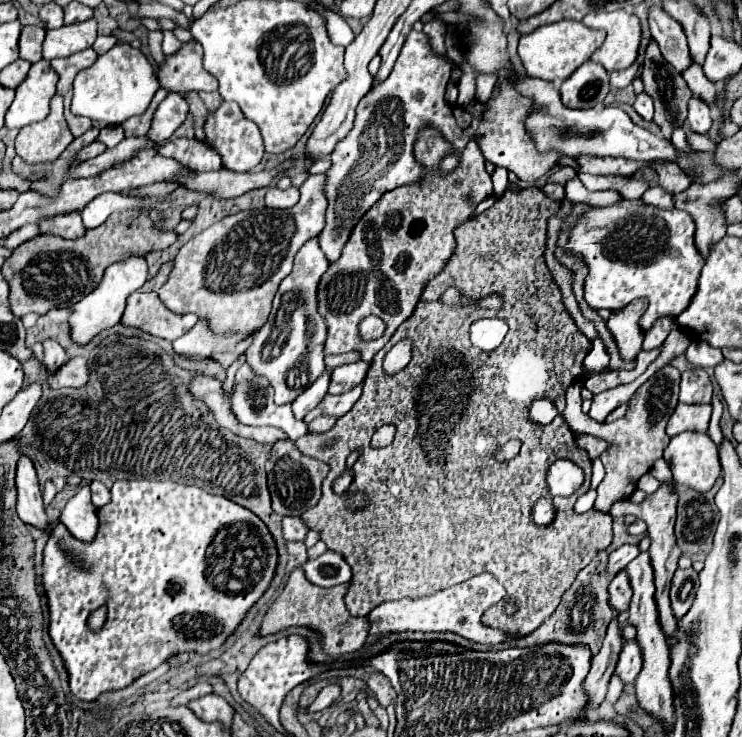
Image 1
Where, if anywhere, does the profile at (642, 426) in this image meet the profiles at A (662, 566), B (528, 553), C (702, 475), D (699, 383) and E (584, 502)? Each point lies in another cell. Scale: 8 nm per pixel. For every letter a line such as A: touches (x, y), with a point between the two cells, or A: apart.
A: touches (617, 502)
B: touches (565, 392)
C: touches (665, 447)
D: touches (678, 387)
E: touches (595, 498)

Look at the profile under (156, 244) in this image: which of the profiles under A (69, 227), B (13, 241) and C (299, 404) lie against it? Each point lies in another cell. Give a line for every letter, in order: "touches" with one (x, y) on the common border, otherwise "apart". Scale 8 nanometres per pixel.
A: touches (63, 236)
B: touches (27, 240)
C: apart

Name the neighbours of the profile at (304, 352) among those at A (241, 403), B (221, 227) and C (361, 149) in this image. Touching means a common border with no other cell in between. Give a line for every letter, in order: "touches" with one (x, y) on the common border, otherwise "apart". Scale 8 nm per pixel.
A: touches (273, 389)
B: touches (280, 283)
C: touches (321, 250)

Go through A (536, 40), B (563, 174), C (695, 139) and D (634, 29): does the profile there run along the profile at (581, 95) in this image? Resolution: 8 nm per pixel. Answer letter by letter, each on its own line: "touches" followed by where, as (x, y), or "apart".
A: touches (573, 71)
B: apart
C: apart
D: touches (600, 64)

